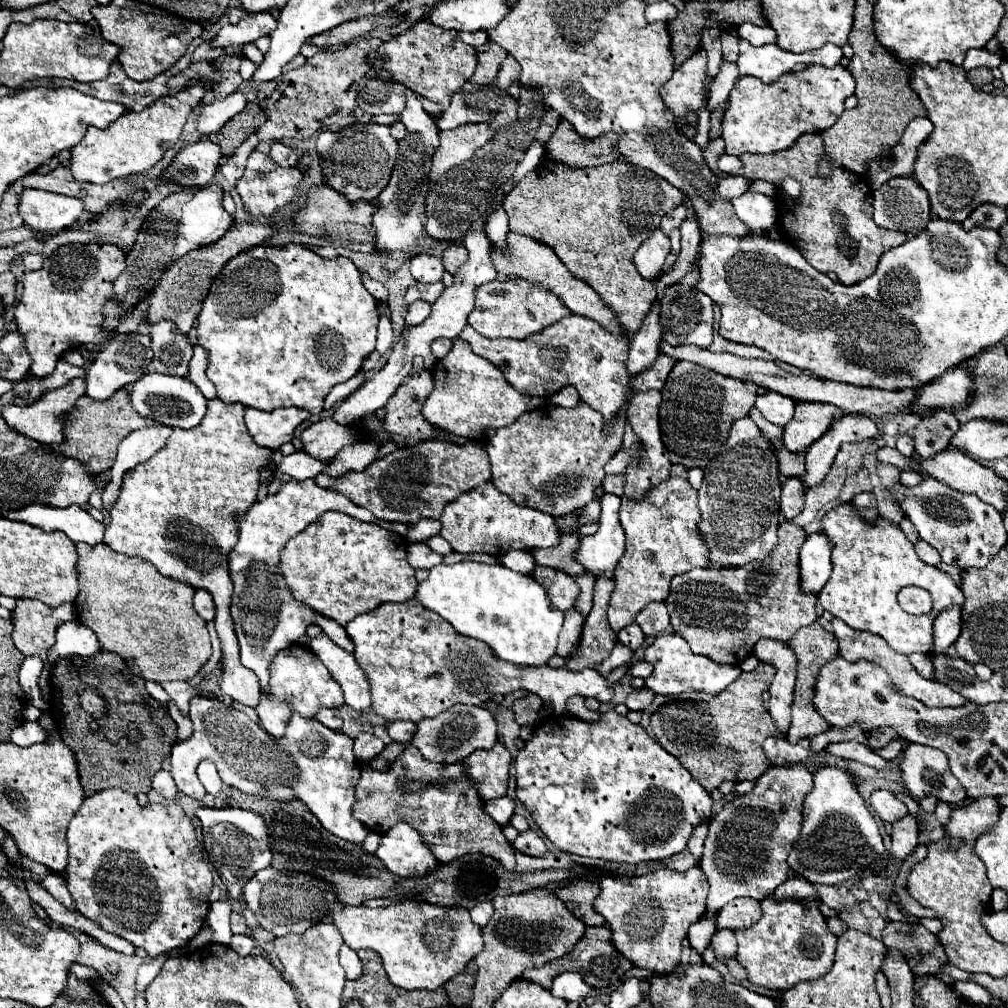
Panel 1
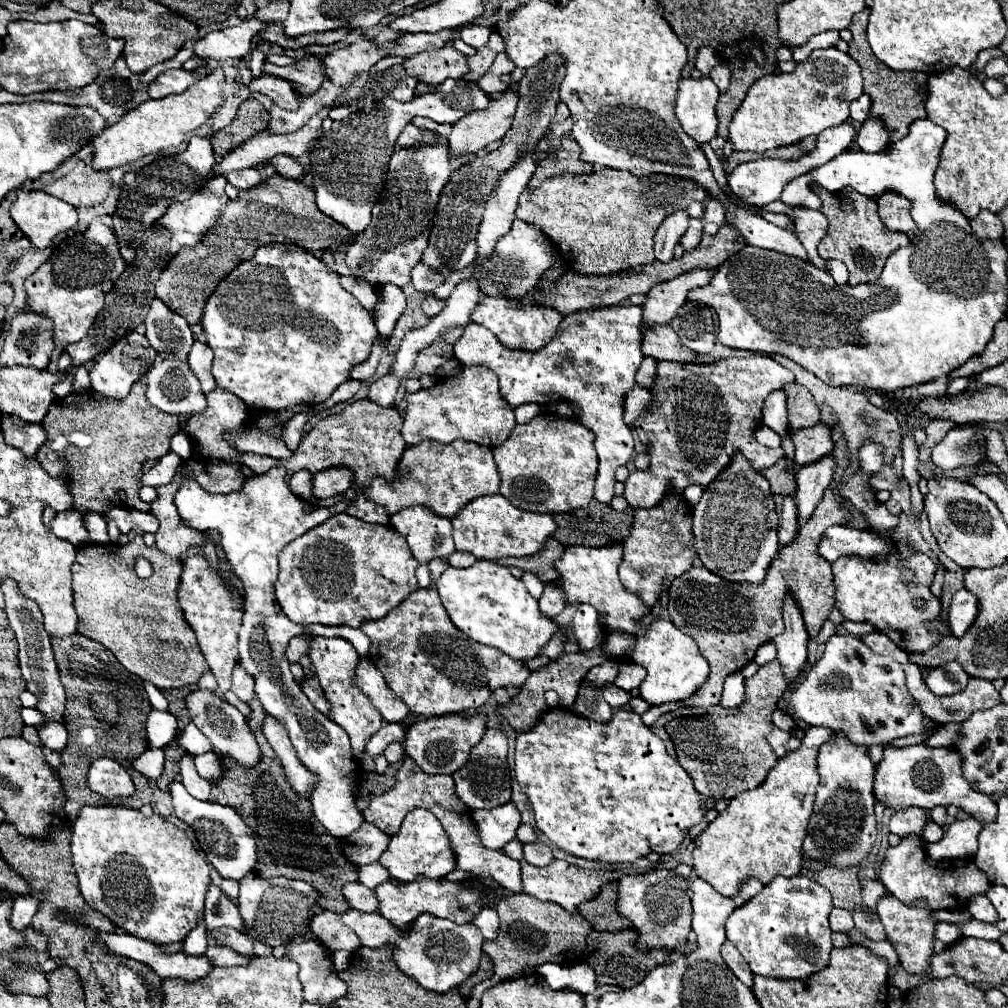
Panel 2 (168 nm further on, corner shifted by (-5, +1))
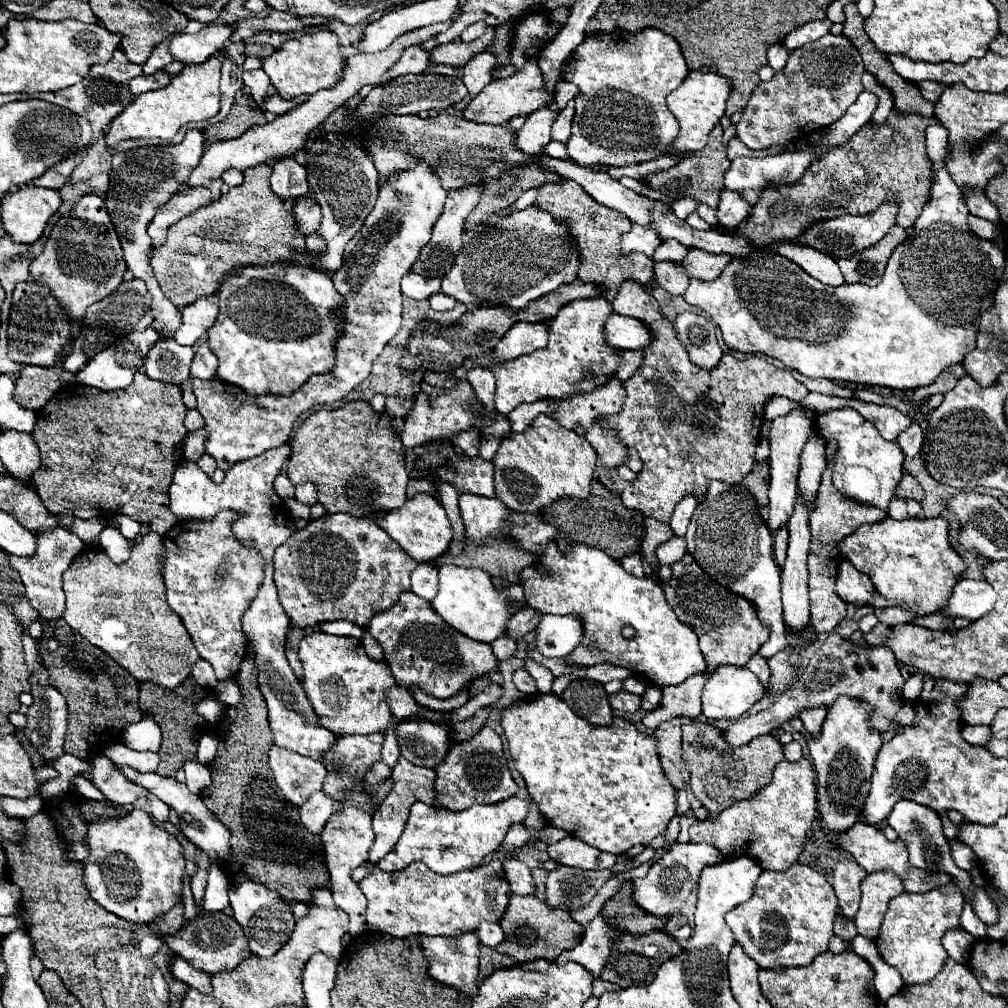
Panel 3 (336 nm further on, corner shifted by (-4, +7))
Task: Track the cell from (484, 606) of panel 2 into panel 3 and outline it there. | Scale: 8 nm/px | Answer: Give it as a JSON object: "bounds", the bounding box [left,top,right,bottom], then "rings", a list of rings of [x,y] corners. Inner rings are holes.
{"bounds":[431,564,515,644],"rings":[[[449,564],[439,566],[439,592],[431,602],[431,606],[455,630],[463,632],[465,636],[477,642],[487,642],[487,644],[505,636],[507,624],[515,608],[509,596],[495,586],[493,576],[489,572],[483,572],[481,568],[461,568]]]}

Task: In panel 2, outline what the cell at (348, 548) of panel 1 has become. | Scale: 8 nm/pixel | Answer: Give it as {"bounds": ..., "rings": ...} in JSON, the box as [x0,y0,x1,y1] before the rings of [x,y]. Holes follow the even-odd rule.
{"bounds":[276,514,418,628],"rings":[[[336,514],[322,526],[316,526],[290,542],[280,554],[280,574],[276,582],[276,598],[282,612],[296,624],[326,624],[326,626],[352,626],[360,628],[366,620],[384,618],[392,608],[418,590],[416,568],[418,562],[412,558],[408,544],[392,526],[368,524],[348,514]]]}

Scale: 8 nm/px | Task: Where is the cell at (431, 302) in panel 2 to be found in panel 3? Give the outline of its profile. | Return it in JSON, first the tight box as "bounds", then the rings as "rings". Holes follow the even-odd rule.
{"bounds":[429,292,457,310],"rings":[[[437,292],[435,296],[429,298],[429,304],[431,304],[433,310],[451,310],[457,304],[457,300],[447,296],[447,294],[443,294],[443,292]]]}

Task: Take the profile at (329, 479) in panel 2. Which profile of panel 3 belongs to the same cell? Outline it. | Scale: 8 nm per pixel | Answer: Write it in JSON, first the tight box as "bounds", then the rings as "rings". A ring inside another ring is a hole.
{"bounds":[295,482,317,506],"rings":[[[305,482],[305,484],[299,484],[299,486],[295,486],[295,498],[299,500],[299,502],[303,502],[303,504],[307,504],[307,506],[313,506],[313,504],[317,504],[317,488],[315,488],[315,484],[309,484],[309,482]]]}

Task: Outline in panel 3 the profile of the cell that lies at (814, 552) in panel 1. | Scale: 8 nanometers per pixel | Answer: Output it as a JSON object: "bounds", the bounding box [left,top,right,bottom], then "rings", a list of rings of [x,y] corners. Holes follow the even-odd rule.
{"bounds":[837,516,967,616],"rings":[[[941,516],[929,520],[885,518],[875,524],[863,524],[837,542],[837,548],[859,572],[871,576],[875,588],[885,598],[897,600],[897,606],[919,612],[919,616],[941,610],[959,574],[967,568],[961,556],[951,548],[947,520]]]}

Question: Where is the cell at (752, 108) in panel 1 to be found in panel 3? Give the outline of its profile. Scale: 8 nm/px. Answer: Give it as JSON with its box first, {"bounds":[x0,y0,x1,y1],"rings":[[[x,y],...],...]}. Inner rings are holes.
{"bounds":[737,34,863,150],"rings":[[[827,34],[789,54],[787,66],[771,80],[761,82],[737,122],[737,138],[751,150],[765,150],[773,144],[791,144],[835,122],[863,92],[863,62],[845,36]]]}

